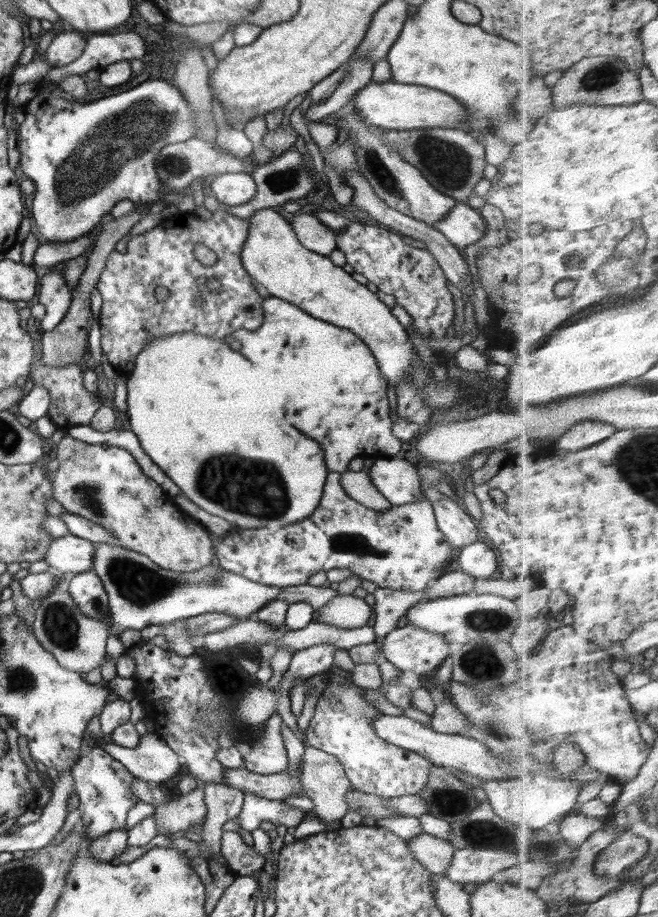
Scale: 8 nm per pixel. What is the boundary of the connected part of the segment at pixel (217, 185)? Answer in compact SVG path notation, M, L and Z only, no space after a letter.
M248 172L220 174L212 181L212 192L227 206L246 204L256 194L256 183Z

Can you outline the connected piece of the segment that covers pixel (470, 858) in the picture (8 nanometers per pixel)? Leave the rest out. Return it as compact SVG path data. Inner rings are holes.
M456 849L447 870L447 878L454 883L480 884L491 881L500 871L516 864L531 864L532 855L520 855L502 849Z

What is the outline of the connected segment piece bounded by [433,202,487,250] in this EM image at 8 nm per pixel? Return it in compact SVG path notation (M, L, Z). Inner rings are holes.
M458 202L447 215L433 224L458 250L478 242L487 232L486 221L477 209Z

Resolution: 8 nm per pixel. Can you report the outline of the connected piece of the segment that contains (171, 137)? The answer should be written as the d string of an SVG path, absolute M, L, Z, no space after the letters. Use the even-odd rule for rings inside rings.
M148 80L148 82L142 82L130 90L102 97L96 100L96 102L89 102L88 104L80 104L77 100L68 101L60 97L60 93L61 88L57 84L44 83L42 81L36 96L22 106L22 109L25 111L24 122L16 128L20 151L19 174L28 177L35 186L35 192L29 198L28 206L30 209L28 212L32 211L34 222L38 226L38 232L50 243L70 242L80 238L83 234L92 232L100 224L100 221L103 220L102 217L110 213L113 206L116 206L116 203L120 202L120 200L131 200L135 205L148 207L156 204L156 202L163 201L161 192L164 185L156 174L156 157L158 157L158 153L168 144L184 142L197 134L197 128L194 127L193 122L193 110L189 102L184 98L184 95L176 85L165 80Z

